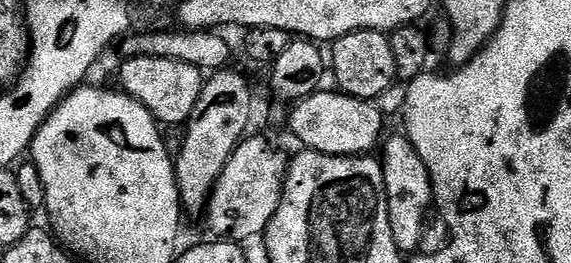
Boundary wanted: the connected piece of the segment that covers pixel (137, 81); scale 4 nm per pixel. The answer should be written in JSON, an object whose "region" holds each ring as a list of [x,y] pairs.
{"region":[[[133,58],[124,59],[119,68],[119,80],[122,91],[132,96],[160,125],[186,125],[197,106],[197,98],[201,98],[201,90],[205,83],[204,73],[197,66],[189,66],[189,62],[177,62],[173,58]]]}

